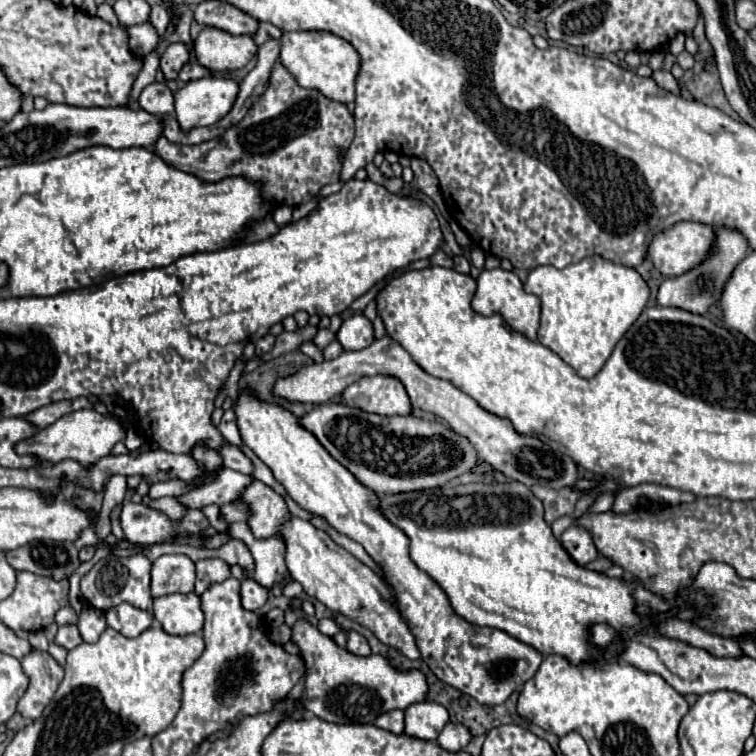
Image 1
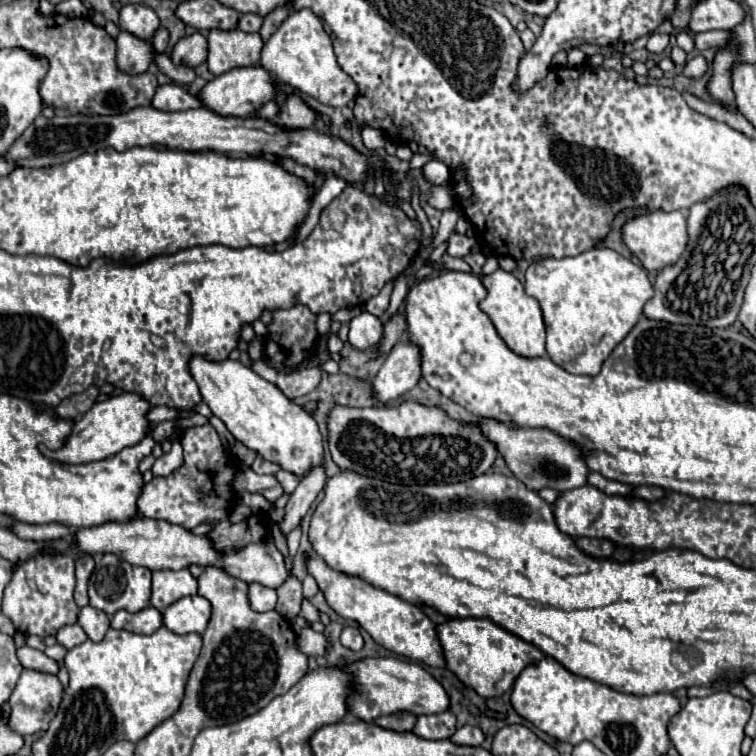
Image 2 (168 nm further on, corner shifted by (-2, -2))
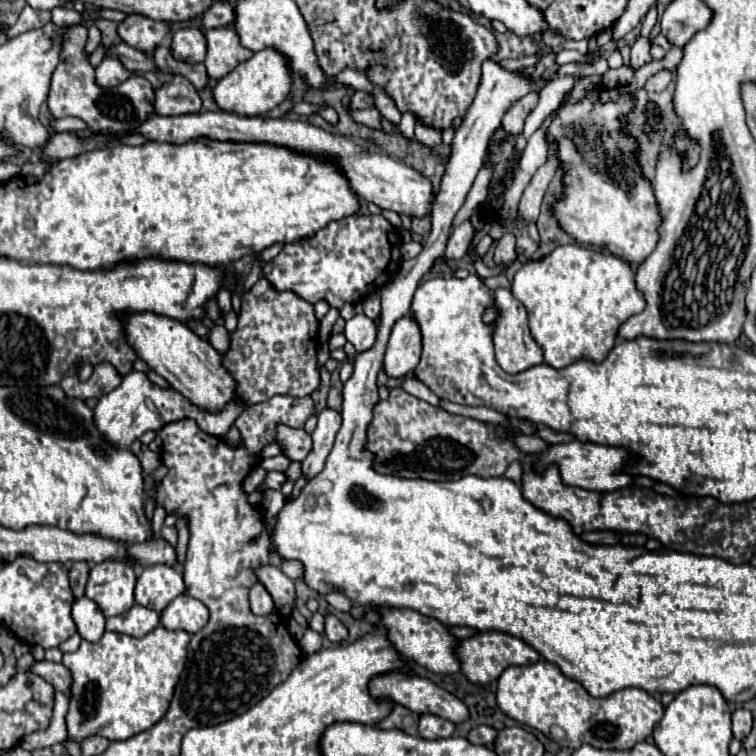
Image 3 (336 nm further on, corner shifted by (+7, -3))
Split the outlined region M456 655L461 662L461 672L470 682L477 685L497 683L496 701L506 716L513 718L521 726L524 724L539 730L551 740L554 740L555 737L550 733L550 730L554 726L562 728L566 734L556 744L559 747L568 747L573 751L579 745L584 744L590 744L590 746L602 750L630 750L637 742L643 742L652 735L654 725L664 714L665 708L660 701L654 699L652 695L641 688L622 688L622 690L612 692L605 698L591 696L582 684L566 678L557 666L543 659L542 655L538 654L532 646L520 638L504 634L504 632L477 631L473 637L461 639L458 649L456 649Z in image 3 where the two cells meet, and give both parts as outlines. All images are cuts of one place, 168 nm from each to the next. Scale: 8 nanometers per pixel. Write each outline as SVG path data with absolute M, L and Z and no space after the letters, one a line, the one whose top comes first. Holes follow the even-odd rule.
M477 631L473 637L461 639L458 649L456 649L456 655L461 662L461 672L470 682L477 685L495 683L500 674L509 666L526 666L543 659L541 654L538 654L532 646L520 638L498 631Z
M540 659L539 662L526 666L509 666L500 674L496 683L496 701L506 716L519 722L521 726L524 724L539 730L551 740L554 740L555 737L550 733L550 730L554 726L562 728L566 734L556 744L559 747L568 747L573 751L579 745L584 744L590 744L590 746L602 750L630 750L637 742L643 742L652 735L654 725L662 718L665 710L660 701L654 699L652 695L641 688L622 688L605 698L591 696L582 684L566 678L557 666L545 659Z

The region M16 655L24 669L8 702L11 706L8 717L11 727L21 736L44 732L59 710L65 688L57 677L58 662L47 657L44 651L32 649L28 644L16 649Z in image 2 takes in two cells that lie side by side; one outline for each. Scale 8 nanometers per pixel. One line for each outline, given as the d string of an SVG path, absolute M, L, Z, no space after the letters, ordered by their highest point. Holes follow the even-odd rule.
M28 644L16 649L16 655L24 668L51 674L57 674L58 672L58 662L56 660L47 657L44 651L32 649Z
M24 668L8 702L11 706L11 713L8 717L11 727L21 736L46 731L49 722L59 710L64 688L65 686L59 681L57 674Z

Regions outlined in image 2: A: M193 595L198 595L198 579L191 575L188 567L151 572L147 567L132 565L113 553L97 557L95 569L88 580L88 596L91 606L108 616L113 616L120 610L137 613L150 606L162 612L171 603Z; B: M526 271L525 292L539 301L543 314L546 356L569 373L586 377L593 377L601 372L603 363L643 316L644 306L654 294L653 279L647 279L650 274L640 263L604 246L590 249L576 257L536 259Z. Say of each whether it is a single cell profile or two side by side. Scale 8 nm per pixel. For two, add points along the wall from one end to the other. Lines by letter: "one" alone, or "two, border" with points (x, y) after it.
A: two, border (152, 572), (151, 589), (150, 605)
B: one

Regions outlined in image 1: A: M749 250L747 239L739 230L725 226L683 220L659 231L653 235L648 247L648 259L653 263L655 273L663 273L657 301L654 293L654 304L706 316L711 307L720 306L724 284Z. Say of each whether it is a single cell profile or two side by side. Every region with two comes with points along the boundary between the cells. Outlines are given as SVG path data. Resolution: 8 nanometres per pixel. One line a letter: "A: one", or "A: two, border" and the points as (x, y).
A: two, border (713, 225), (711, 228), (714, 236), (708, 255), (698, 265), (681, 274), (663, 277)

